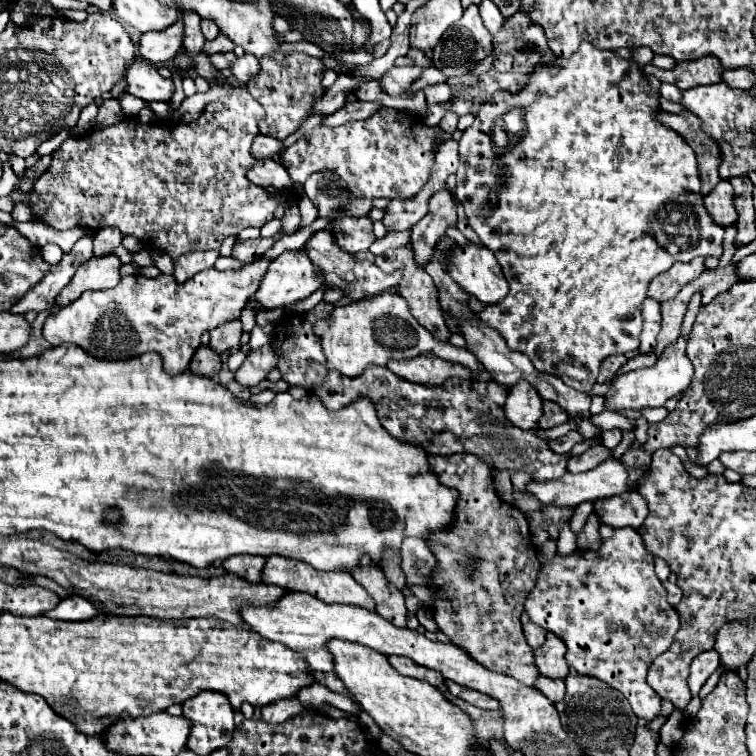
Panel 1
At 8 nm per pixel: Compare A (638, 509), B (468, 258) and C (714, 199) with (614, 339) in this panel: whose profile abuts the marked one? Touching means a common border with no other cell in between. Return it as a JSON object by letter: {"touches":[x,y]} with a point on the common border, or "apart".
{"A":"apart","B":{"touches":[502,273]},"C":{"touches":[710,214]}}

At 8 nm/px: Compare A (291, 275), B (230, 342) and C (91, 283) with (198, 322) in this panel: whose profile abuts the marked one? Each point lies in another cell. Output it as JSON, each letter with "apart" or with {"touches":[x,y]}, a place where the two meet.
{"A":{"touches":[260,280]},"B":{"touches":[218,326]},"C":{"touches":[92,290]}}

